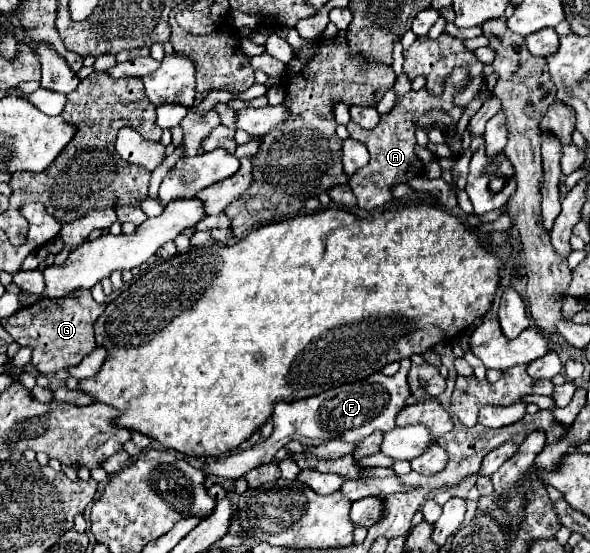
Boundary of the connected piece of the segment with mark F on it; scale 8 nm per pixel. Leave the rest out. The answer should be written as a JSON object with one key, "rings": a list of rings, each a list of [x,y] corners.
{"rings":[[[409,358],[402,359],[396,375],[386,377],[384,373],[370,375],[368,379],[342,385],[338,389],[296,401],[296,403],[276,403],[272,423],[274,431],[272,435],[254,445],[252,449],[246,449],[242,453],[232,453],[228,457],[216,459],[210,465],[204,465],[204,473],[212,473],[224,479],[240,479],[248,473],[248,469],[256,469],[264,463],[270,463],[272,457],[280,447],[284,447],[288,441],[300,441],[302,445],[322,445],[330,439],[342,439],[348,443],[356,443],[364,437],[368,437],[372,431],[392,431],[396,427],[396,415],[406,407],[406,399],[412,395],[408,387],[407,374],[411,368]]]}

